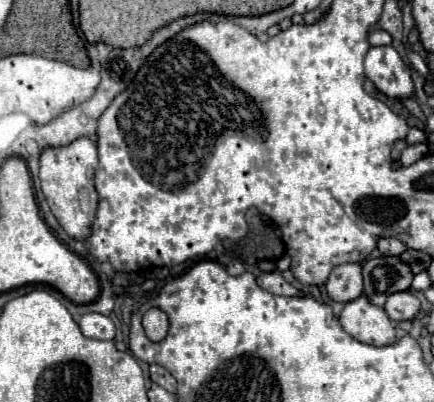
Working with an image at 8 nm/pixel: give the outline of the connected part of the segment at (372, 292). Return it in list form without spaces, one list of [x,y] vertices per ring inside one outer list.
[[[378,256],[362,262],[364,272],[364,294],[370,302],[384,306],[390,294],[410,290],[412,270],[410,264],[402,262],[398,256]]]

